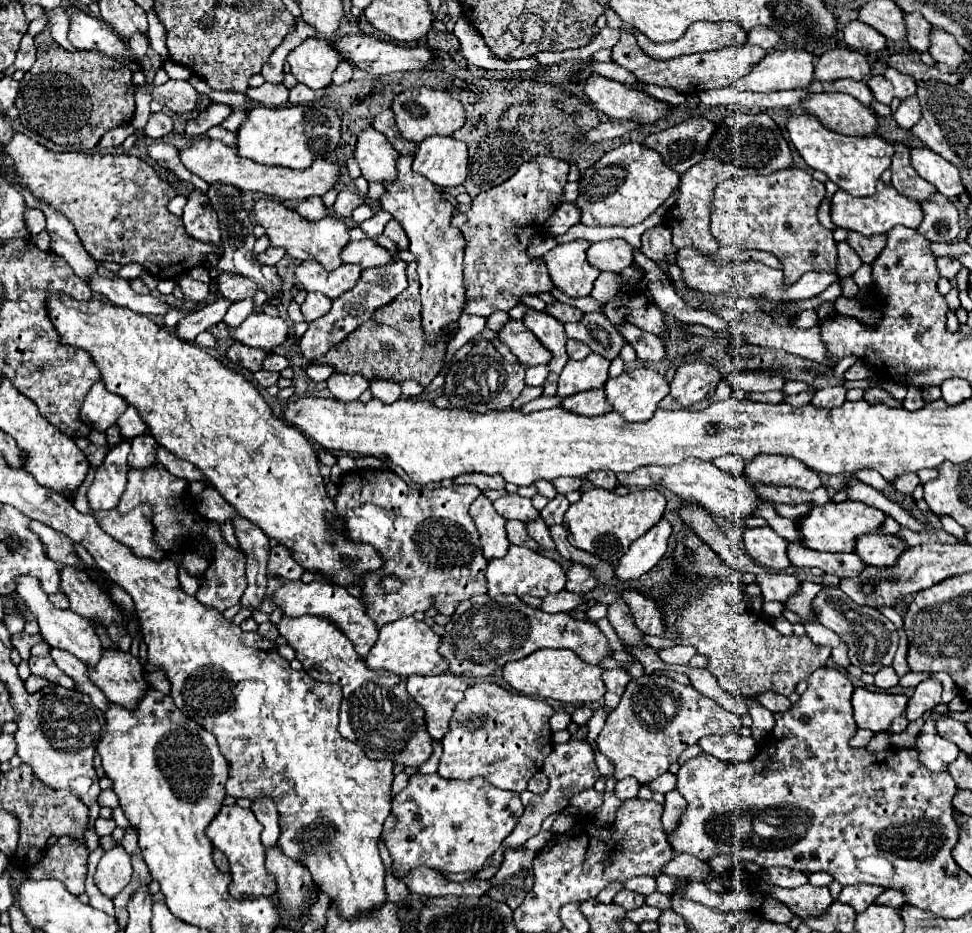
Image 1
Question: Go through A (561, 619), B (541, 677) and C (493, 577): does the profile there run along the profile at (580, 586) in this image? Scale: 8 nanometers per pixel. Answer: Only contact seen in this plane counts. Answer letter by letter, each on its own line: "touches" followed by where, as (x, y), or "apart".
A: apart
B: apart
C: touches (566, 579)

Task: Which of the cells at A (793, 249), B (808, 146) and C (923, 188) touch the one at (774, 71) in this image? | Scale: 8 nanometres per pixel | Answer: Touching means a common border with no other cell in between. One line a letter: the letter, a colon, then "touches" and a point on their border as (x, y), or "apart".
A: apart
B: apart
C: apart

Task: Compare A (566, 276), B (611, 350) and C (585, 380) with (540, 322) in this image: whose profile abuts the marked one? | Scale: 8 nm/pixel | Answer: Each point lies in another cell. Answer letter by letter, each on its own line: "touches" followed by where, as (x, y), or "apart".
A: apart
B: touches (565, 331)
C: touches (559, 375)

